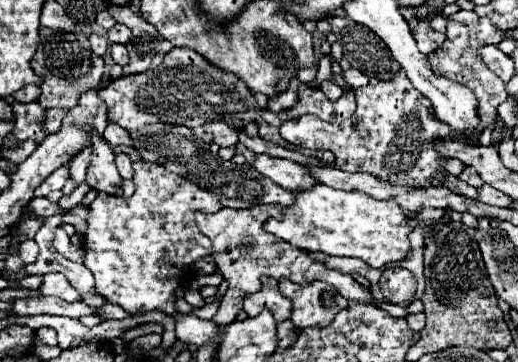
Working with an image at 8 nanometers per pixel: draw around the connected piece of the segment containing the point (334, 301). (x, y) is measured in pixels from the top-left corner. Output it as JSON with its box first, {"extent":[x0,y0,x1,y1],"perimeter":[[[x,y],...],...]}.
{"extent":[280,277,348,329],"perimeter":[[[282,277],[280,291],[284,293],[284,297],[292,301],[290,319],[298,329],[316,327],[316,325],[324,327],[336,317],[340,309],[348,305],[348,301],[340,297],[340,293],[332,289],[332,285],[324,285],[320,281],[312,285],[298,285]]]}

